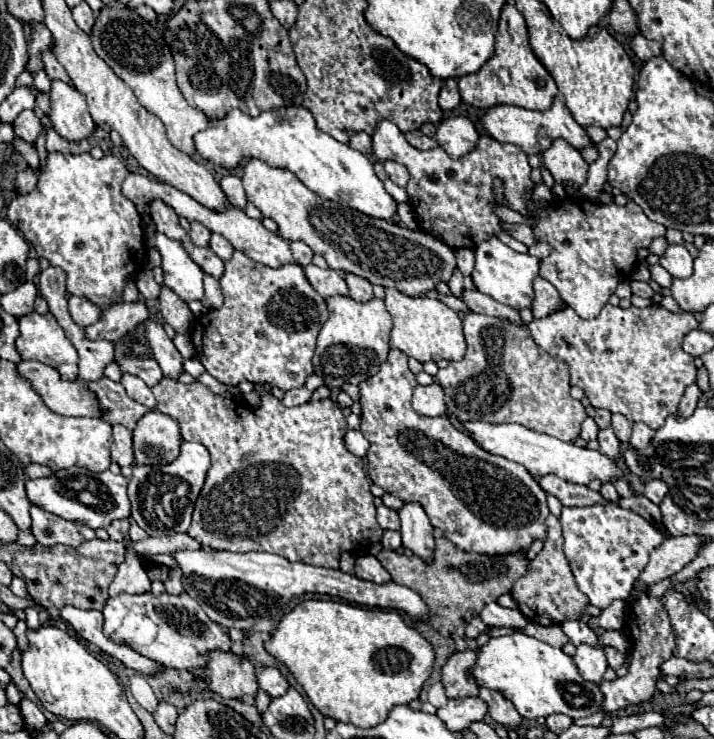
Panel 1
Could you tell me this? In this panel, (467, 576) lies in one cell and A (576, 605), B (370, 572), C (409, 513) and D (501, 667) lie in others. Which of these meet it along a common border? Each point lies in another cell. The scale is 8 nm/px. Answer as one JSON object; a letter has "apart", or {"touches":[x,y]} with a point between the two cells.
{"A":{"touches":[521,576]},"B":{"touches":[383,567]},"C":{"touches":[432,554]},"D":"apart"}

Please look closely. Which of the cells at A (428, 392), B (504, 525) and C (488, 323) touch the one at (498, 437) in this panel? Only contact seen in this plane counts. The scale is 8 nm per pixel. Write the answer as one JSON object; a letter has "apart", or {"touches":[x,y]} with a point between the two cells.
{"A":"apart","B":{"touches":[499,455]},"C":{"touches":[520,425]}}

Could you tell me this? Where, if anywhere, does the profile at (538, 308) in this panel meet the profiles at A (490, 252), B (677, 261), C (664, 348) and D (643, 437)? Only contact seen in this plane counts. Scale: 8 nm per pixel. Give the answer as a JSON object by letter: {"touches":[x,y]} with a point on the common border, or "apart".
{"A":{"touches":[532,291]},"B":"apart","C":{"touches":[549,313]},"D":"apart"}

